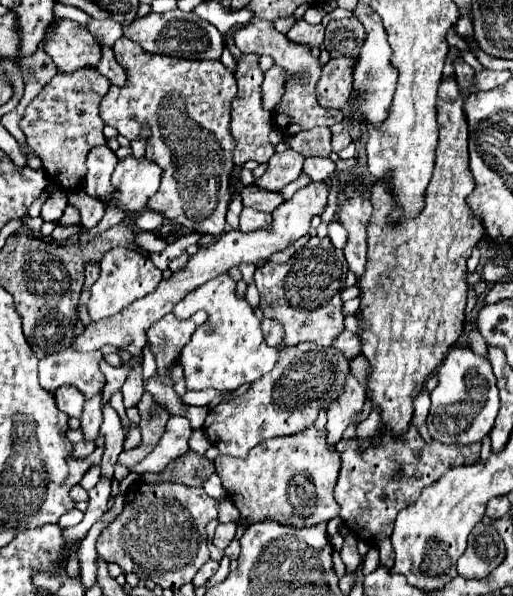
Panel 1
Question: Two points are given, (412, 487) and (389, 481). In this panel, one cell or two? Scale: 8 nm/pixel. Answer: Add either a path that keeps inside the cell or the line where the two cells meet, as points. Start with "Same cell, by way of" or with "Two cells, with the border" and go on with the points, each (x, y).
Same cell, by way of (401, 483)

